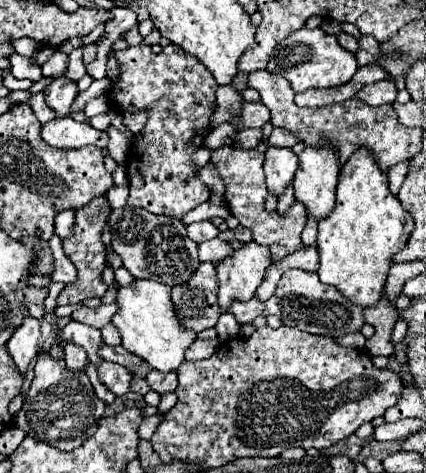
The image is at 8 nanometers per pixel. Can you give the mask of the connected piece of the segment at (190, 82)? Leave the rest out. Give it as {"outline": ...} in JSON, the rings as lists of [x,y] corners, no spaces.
{"outline":[[[141,43],[115,51],[115,59],[121,71],[107,91],[109,109],[117,113],[147,111],[147,123],[131,139],[127,155],[131,191],[127,205],[183,219],[191,209],[209,199],[209,187],[195,177],[199,167],[193,163],[193,153],[203,147],[203,139],[211,131],[217,81],[197,59],[177,45],[167,45],[161,53],[153,53],[149,45]]]}

